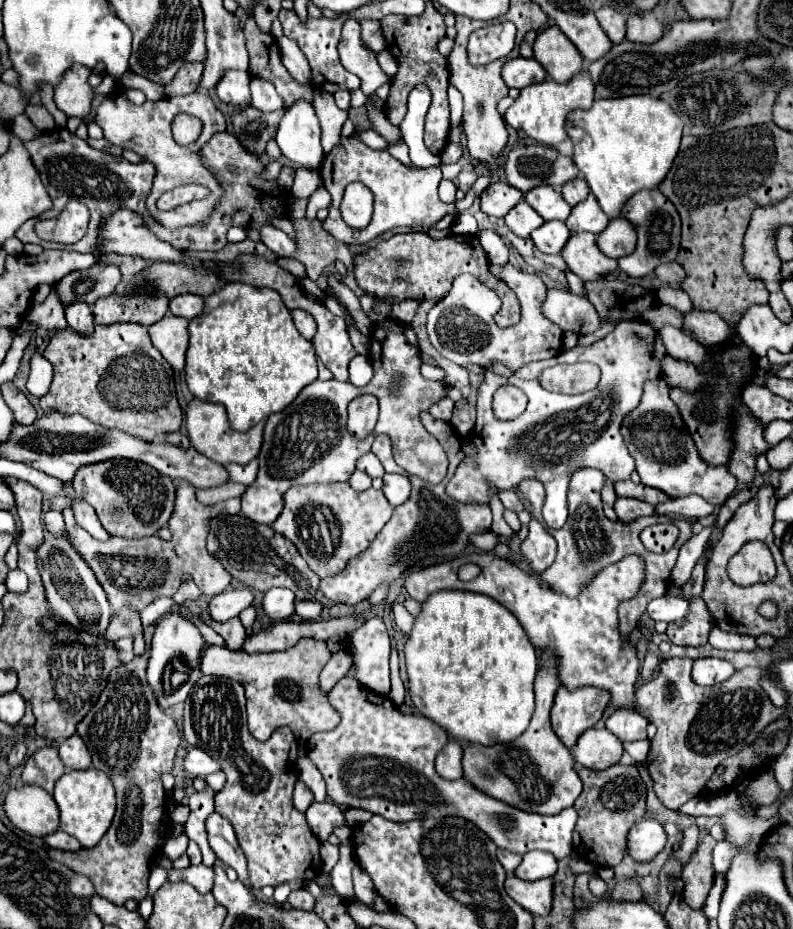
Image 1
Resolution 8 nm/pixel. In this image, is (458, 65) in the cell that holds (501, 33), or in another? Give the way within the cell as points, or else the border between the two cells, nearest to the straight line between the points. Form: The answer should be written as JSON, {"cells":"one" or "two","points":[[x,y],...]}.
{"cells":"two","points":[[486,26],[479,28],[478,30],[475,30],[470,35],[467,46],[468,61],[474,65],[483,65],[488,64],[489,62],[504,60]]}

